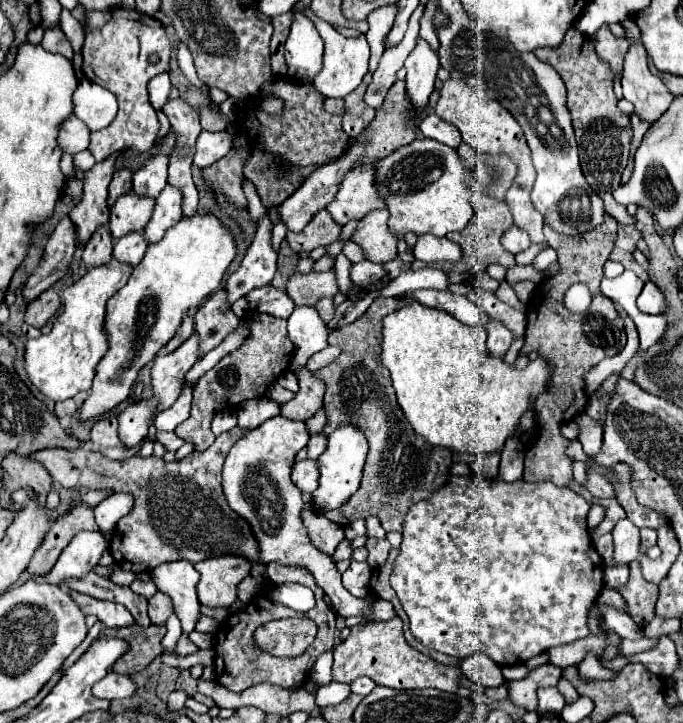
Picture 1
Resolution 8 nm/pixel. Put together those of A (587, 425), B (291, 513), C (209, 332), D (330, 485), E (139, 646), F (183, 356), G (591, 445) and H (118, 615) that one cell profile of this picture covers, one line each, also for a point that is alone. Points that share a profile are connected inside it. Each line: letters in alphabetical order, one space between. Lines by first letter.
A G
B
C
D
E
F
H

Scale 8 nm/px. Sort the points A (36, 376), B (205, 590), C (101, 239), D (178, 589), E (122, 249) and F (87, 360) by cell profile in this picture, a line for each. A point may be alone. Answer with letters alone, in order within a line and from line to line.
A F
B
C
D
E

